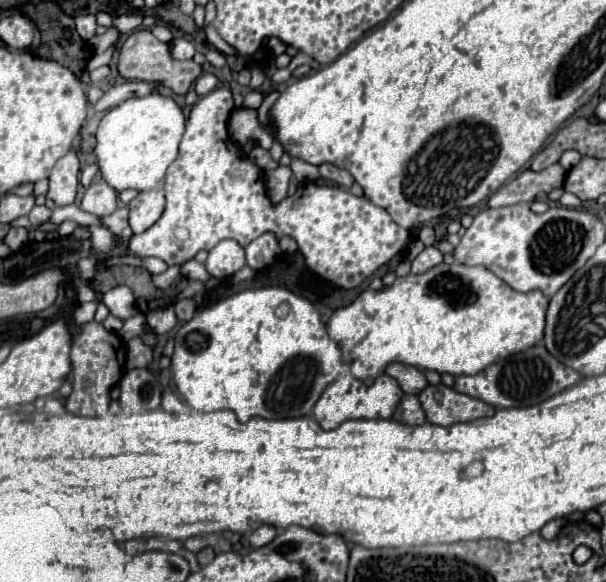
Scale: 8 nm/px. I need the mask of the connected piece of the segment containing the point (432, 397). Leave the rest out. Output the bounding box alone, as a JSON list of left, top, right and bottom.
[418,384,494,426]

